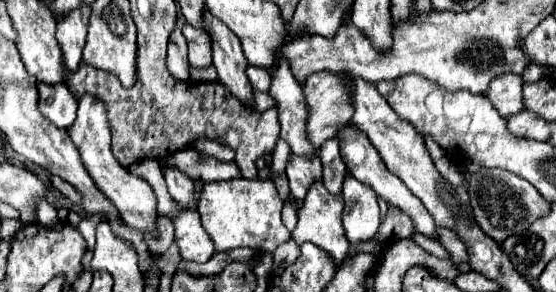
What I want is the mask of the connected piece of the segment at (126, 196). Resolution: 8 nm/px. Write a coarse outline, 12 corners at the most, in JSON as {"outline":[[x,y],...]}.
{"outline":[[79,98],[69,136],[125,224],[157,236],[147,180],[111,154],[105,104]]}

